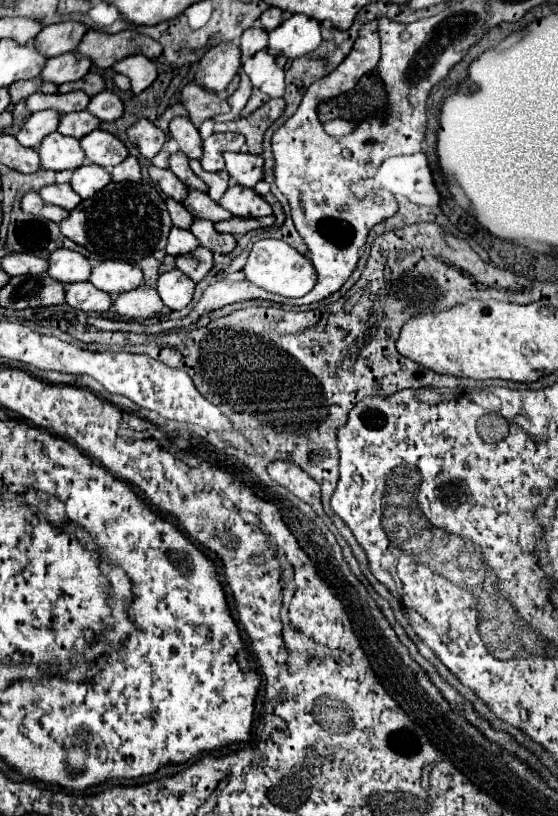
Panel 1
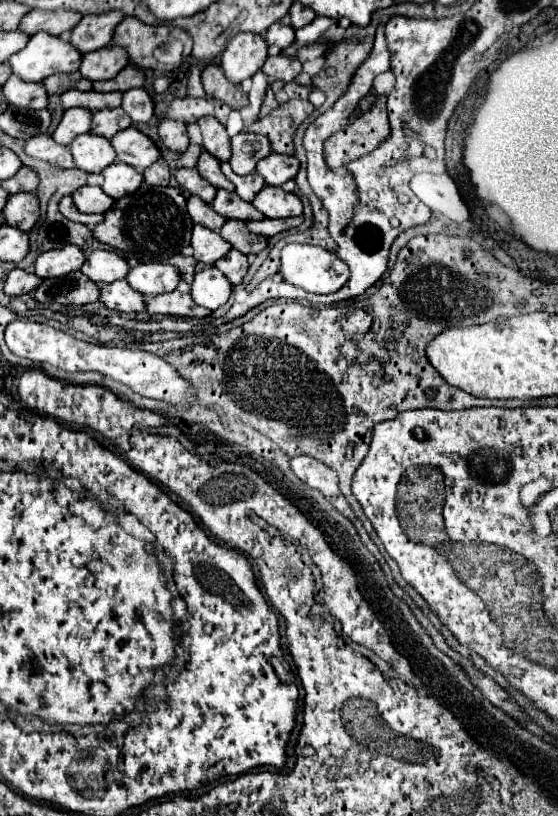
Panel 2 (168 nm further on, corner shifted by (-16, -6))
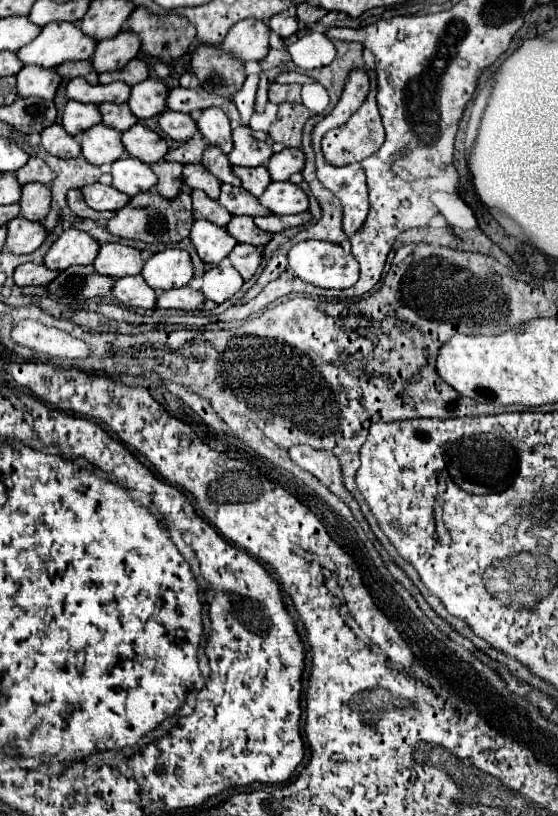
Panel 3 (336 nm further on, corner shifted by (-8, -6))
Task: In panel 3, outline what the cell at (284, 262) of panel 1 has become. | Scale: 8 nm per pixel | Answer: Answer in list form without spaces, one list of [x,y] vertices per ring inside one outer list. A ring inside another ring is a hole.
[[[304,240],[294,244],[288,250],[288,270],[292,270],[300,280],[320,288],[350,288],[358,280],[356,258],[350,252],[344,252],[342,246],[320,240]]]

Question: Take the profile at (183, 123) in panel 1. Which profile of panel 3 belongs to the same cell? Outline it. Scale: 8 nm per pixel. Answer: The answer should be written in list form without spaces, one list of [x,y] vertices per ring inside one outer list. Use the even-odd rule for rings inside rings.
[[[206,108],[196,124],[198,124],[198,132],[208,140],[208,144],[218,146],[224,154],[232,150],[230,120],[220,108]]]

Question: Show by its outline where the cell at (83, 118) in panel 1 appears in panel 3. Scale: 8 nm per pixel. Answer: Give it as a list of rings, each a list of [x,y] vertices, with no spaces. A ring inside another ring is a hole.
[[[104,104],[104,106],[98,106],[98,110],[102,114],[102,124],[118,132],[128,130],[138,122],[138,118],[128,110],[128,104]]]

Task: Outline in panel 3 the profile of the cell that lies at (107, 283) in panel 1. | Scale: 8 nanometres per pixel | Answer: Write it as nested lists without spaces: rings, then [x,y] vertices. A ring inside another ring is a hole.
[[[178,248],[162,250],[144,262],[140,274],[152,290],[182,288],[192,278],[190,256]]]

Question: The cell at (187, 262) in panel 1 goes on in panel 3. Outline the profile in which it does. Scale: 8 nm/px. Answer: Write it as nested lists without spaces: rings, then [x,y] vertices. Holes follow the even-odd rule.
[[[236,244],[236,248],[228,254],[226,260],[238,270],[238,274],[240,274],[244,280],[250,280],[252,274],[256,272],[258,264],[260,264],[260,258],[262,258],[262,252],[256,250],[254,246]]]

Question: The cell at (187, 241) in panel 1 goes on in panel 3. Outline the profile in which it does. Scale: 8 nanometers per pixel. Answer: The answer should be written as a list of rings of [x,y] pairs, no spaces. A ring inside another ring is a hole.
[[[196,220],[190,230],[190,240],[206,264],[220,264],[230,250],[236,246],[236,240],[220,226],[204,220]]]

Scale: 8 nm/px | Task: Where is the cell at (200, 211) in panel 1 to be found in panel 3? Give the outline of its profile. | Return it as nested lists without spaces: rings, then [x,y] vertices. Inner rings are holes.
[[[222,184],[220,188],[220,198],[218,198],[220,206],[224,206],[230,214],[234,216],[268,216],[270,212],[268,210],[254,210],[254,208],[264,208],[260,206],[258,198],[244,192],[244,188],[236,188],[236,186],[228,186],[228,184]]]

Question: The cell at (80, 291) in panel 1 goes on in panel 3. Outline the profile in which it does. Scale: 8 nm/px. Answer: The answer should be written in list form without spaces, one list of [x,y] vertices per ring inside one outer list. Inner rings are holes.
[[[140,276],[118,278],[112,286],[112,296],[126,308],[154,308],[156,302],[156,292]]]

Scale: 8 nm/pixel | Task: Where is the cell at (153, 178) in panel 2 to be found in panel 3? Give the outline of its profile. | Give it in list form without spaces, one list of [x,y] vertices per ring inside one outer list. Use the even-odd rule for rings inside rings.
[[[156,162],[152,164],[152,170],[158,178],[158,184],[154,186],[156,192],[162,194],[164,198],[174,198],[182,188],[182,180],[180,180],[182,166],[176,162]]]

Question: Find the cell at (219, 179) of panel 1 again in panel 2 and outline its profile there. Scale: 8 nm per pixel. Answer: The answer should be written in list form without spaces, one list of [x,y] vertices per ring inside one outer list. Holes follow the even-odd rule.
[[[222,162],[222,172],[228,176],[228,180],[232,180],[236,184],[236,192],[242,200],[252,202],[252,198],[264,188],[264,178],[260,178],[260,174],[248,174],[248,176],[238,176],[236,172],[232,172],[232,166],[228,162]]]

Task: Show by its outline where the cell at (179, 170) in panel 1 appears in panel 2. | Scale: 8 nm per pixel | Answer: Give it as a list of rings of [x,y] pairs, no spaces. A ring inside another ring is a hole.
[[[206,150],[202,152],[200,160],[198,160],[198,166],[196,166],[202,174],[202,178],[206,178],[214,188],[224,188],[224,190],[234,190],[232,182],[228,182],[228,178],[224,178],[222,170],[220,170],[220,160],[212,154],[208,154]]]

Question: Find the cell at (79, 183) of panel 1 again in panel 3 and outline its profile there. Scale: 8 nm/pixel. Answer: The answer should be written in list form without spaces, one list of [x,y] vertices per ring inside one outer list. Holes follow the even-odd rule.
[[[128,156],[124,160],[116,160],[112,164],[110,174],[112,174],[112,186],[118,192],[124,192],[128,196],[146,192],[156,184],[156,176],[150,170],[150,166],[132,156]]]

